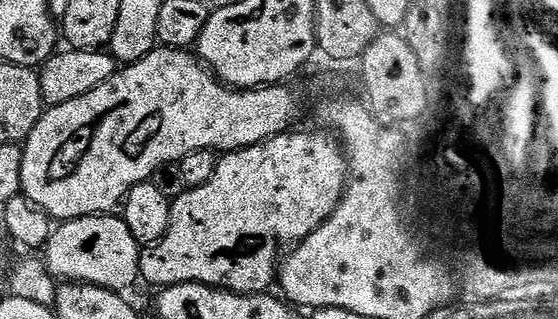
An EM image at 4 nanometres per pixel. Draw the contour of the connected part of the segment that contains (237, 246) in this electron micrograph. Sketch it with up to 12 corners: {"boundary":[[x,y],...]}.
{"boundary":[[333,135],[225,153],[141,279],[269,293],[342,200]]}

